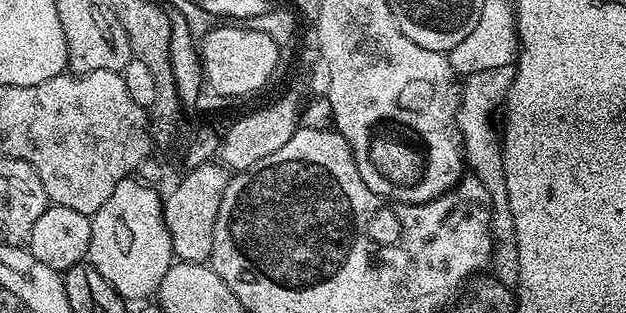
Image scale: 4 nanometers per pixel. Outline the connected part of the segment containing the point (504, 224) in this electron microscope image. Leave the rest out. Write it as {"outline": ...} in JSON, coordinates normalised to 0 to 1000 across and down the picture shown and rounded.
{"outline":[[[819,204],[780,217],[765,230],[744,240],[736,275],[744,291],[744,329],[741,335],[738,399],[744,409],[744,450],[748,457],[748,511],[744,534],[751,553],[775,594],[784,649],[784,796],[783,853],[788,859],[791,891],[821,923],[829,904],[829,815],[823,783],[823,725],[819,722],[819,684],[813,671],[813,620],[807,607],[807,530],[804,492],[796,470],[784,463],[784,367],[805,342],[810,291],[819,268],[824,214]]]}

